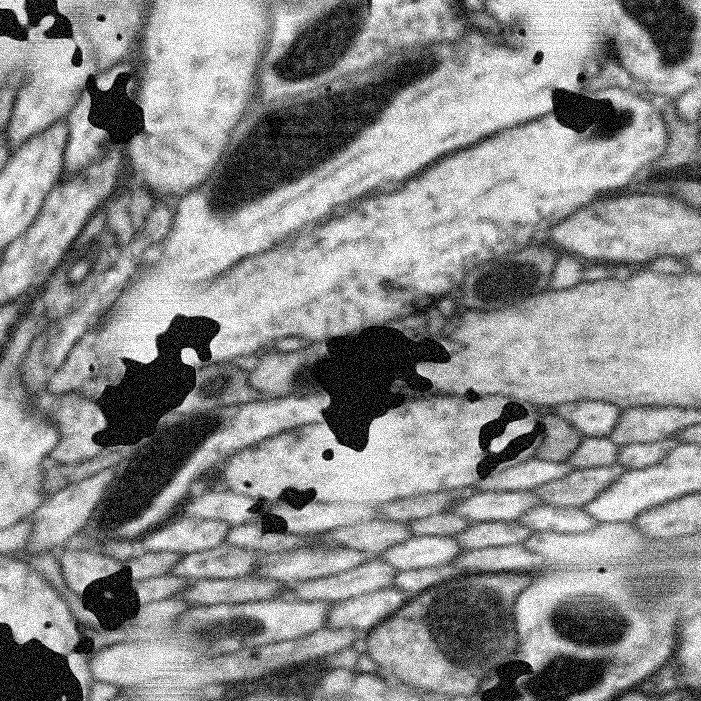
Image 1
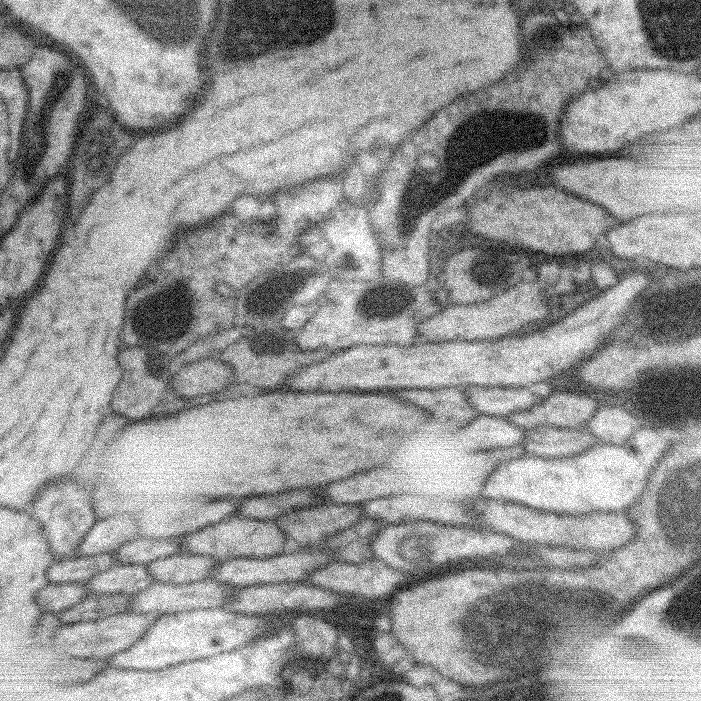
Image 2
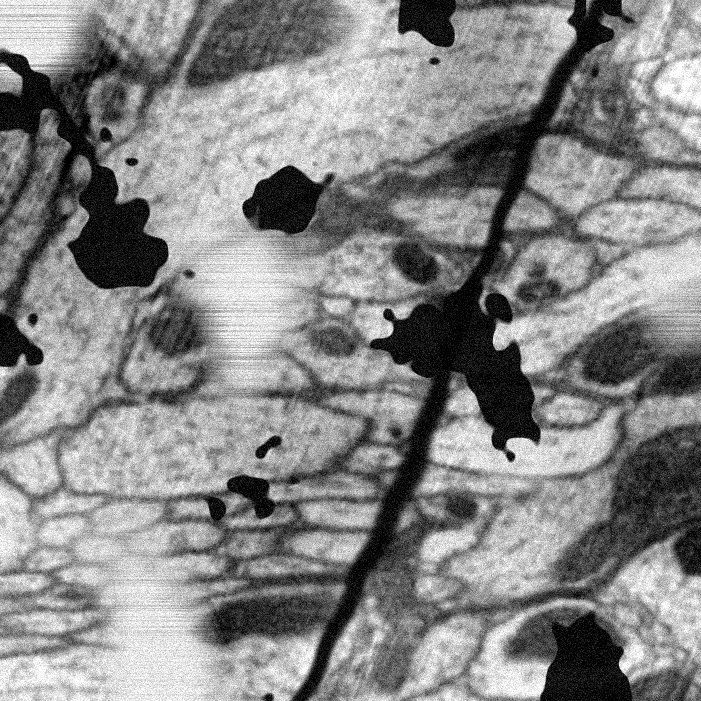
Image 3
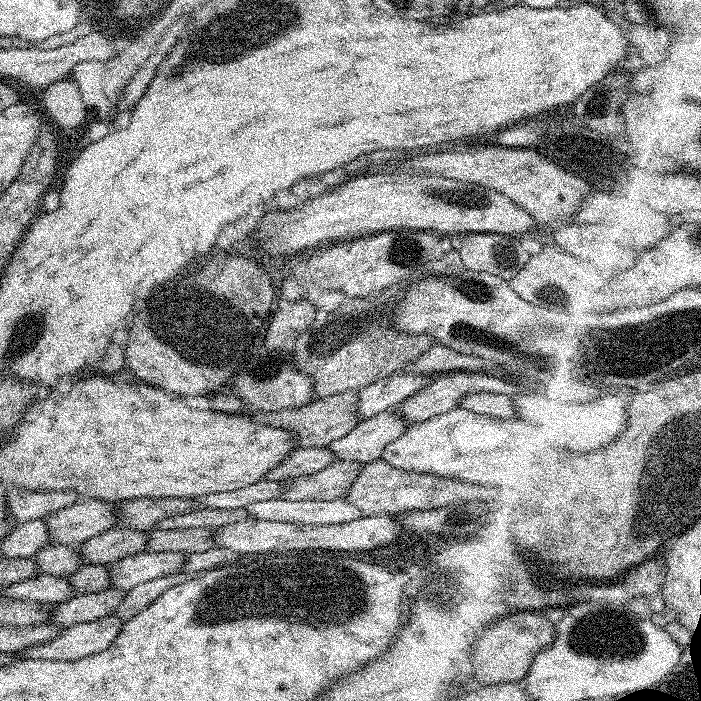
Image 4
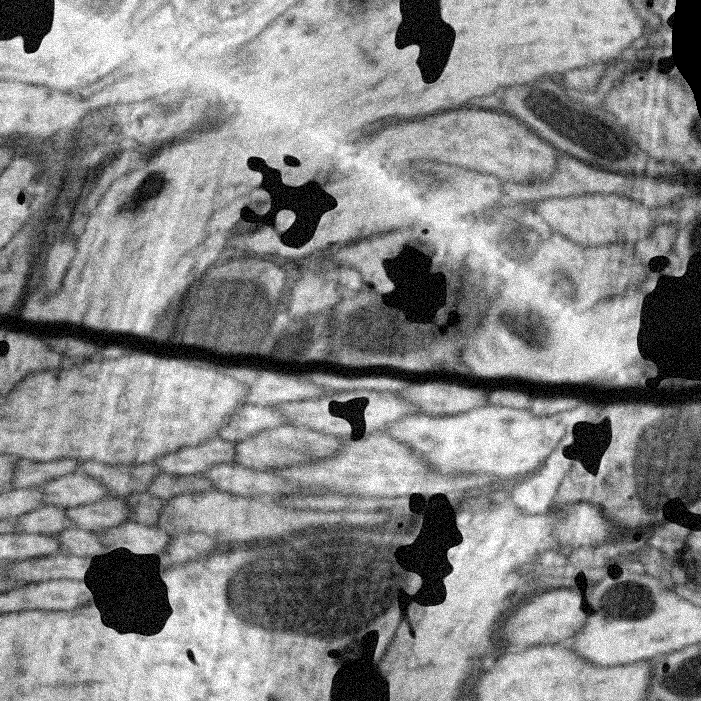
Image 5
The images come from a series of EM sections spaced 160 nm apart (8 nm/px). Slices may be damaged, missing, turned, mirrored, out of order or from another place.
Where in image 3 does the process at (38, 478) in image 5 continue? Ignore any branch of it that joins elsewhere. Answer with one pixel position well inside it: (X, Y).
(65, 502)

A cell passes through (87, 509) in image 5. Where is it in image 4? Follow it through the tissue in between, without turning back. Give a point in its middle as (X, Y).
(118, 544)

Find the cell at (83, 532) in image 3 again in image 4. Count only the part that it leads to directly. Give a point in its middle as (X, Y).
(26, 539)

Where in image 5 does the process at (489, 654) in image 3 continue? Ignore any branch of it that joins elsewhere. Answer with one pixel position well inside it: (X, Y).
(634, 616)

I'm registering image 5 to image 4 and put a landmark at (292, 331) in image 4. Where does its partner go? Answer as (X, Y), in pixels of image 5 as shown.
(293, 323)

